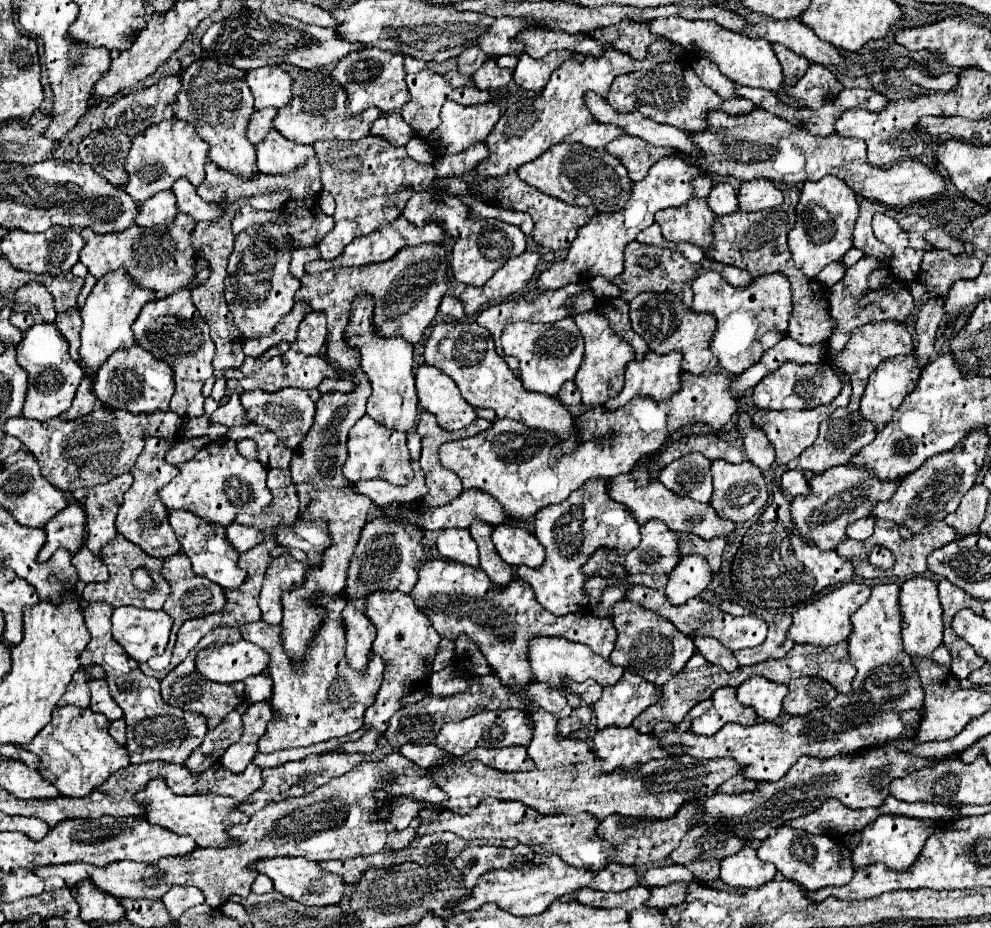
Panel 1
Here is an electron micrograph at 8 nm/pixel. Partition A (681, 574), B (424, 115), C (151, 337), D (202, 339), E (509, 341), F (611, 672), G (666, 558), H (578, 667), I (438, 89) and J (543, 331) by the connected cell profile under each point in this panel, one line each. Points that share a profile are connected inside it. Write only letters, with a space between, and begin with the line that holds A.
A
B I
C D
E J
F H
G

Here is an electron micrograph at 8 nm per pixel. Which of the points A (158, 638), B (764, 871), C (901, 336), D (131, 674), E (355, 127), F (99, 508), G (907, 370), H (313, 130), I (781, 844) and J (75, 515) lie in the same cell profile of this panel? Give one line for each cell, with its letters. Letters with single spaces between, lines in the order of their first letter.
A
B
C
D
E H
F
G
I
J

